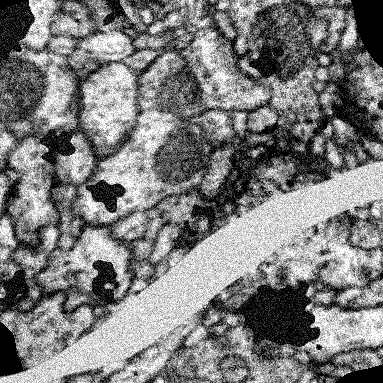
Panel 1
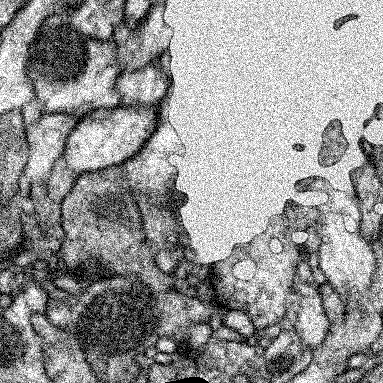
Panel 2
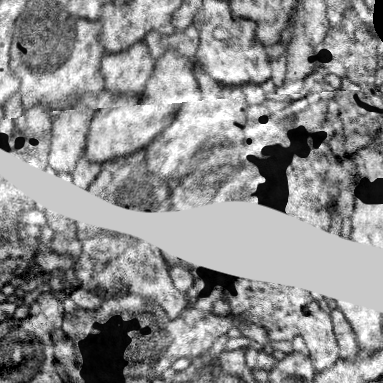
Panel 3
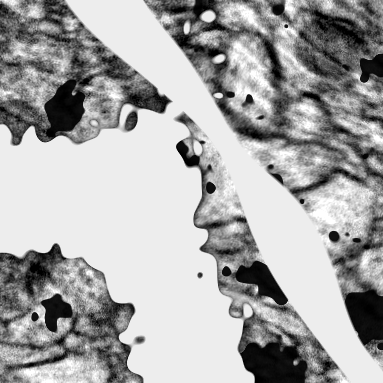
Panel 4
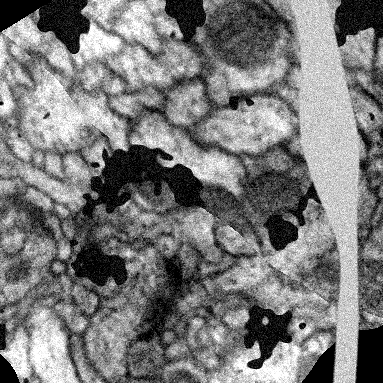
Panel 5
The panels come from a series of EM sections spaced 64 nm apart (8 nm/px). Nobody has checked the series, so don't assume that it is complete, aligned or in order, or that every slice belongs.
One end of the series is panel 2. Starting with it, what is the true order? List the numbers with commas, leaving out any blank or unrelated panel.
2, 3, 1, 4, 5

